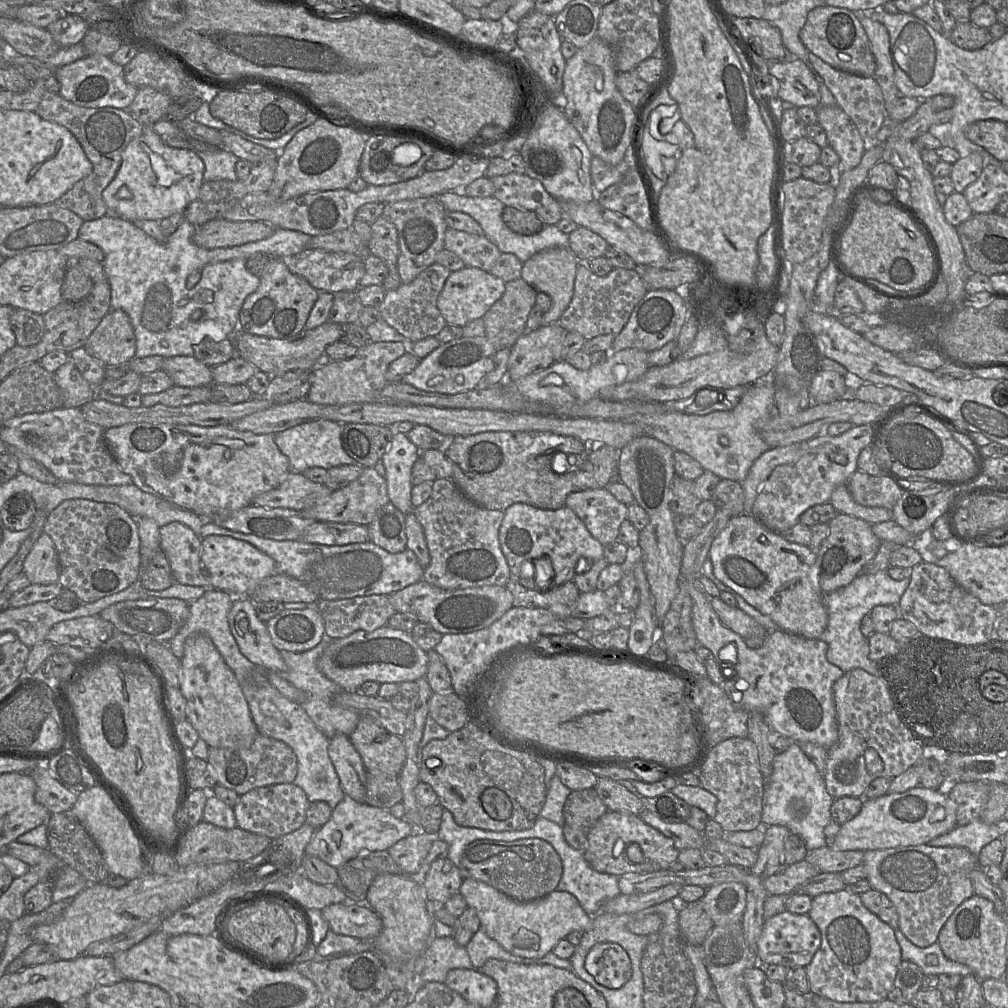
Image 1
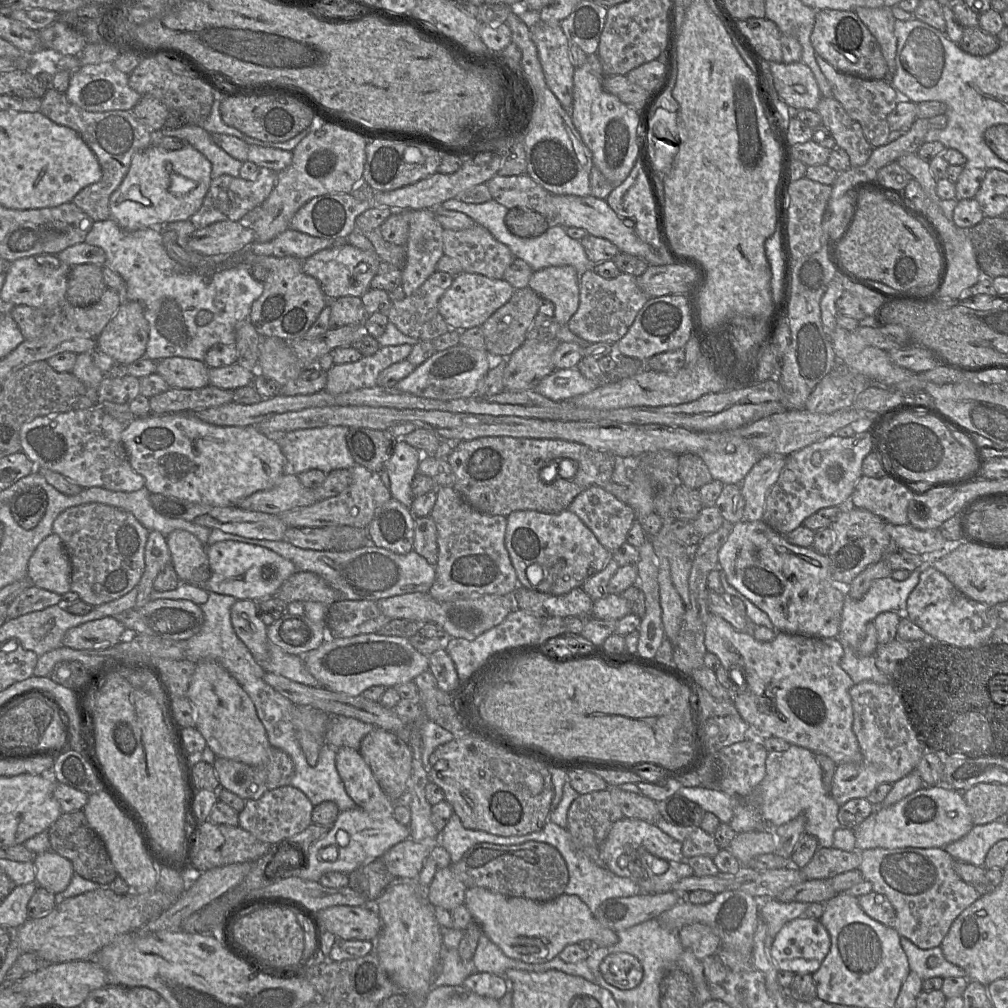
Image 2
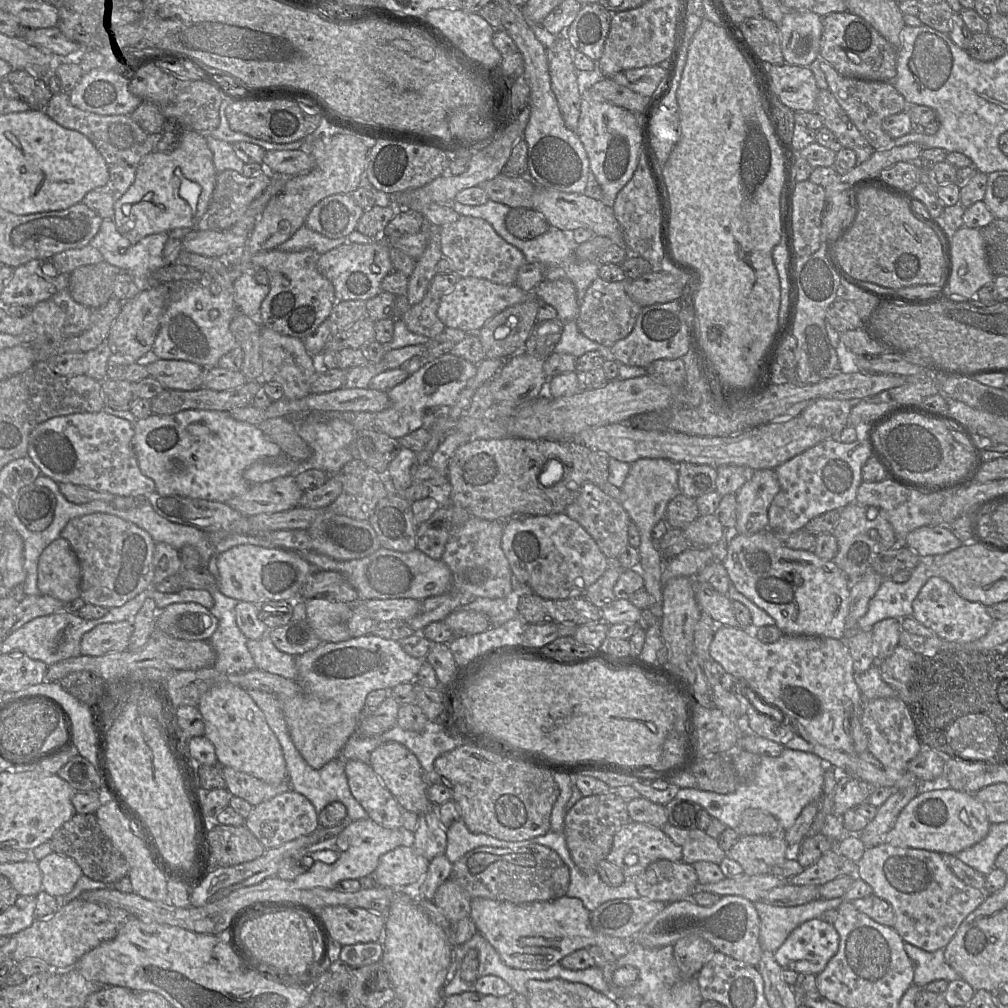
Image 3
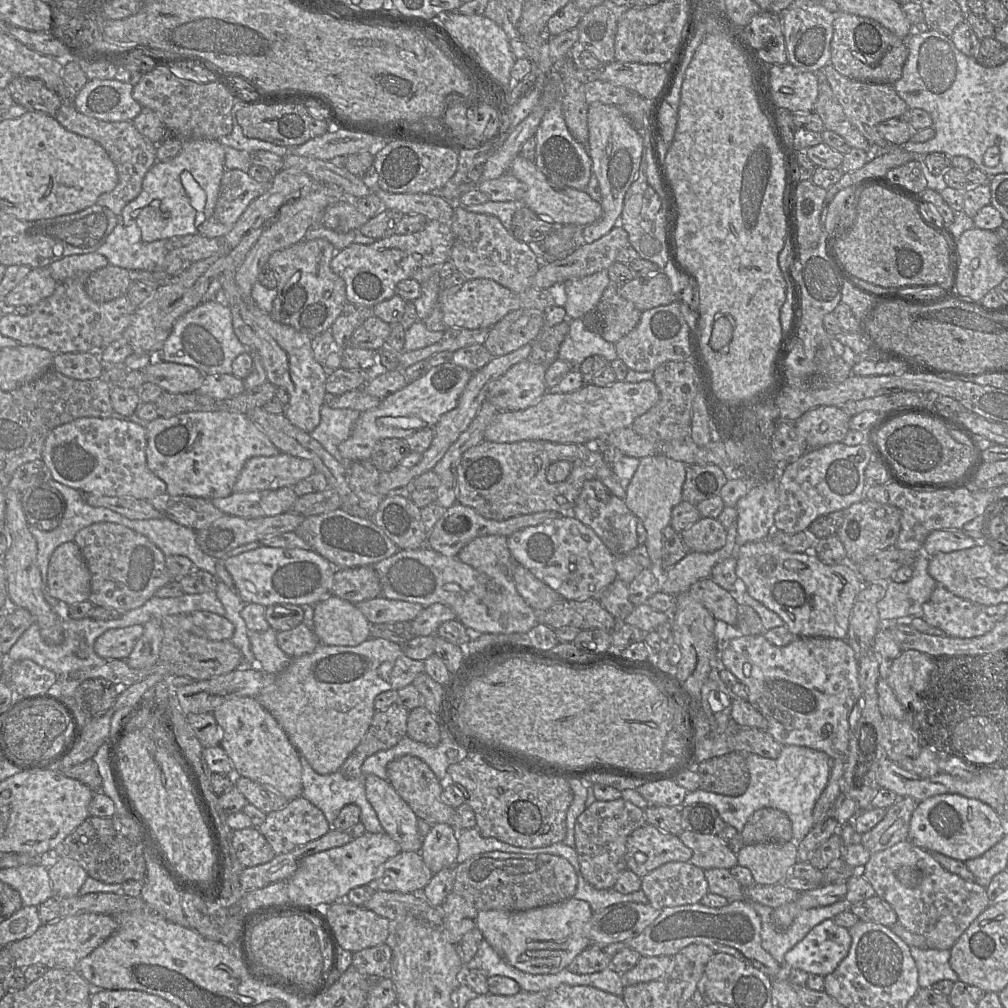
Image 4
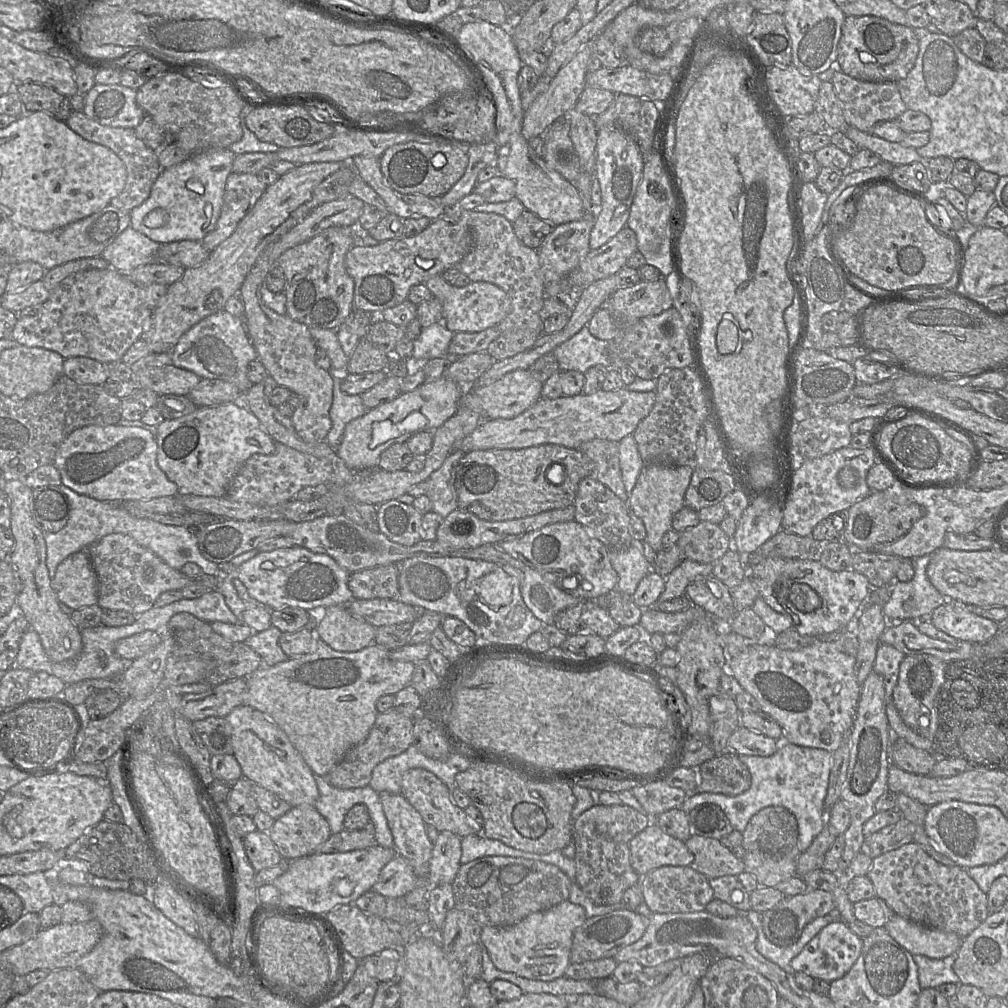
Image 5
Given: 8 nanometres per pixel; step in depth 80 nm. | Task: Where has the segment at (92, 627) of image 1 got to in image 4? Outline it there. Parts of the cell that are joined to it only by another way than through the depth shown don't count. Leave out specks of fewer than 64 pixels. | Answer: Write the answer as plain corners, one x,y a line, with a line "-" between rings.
142,625
109,629
97,638
94,650
104,659
126,660
143,631

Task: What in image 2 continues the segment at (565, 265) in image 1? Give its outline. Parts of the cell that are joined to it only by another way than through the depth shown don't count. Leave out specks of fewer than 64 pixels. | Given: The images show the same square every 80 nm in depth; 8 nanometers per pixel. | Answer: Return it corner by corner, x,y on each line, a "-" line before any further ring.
551,266
534,271
529,287
555,306
554,319
565,326
576,313
580,301
579,274
573,266

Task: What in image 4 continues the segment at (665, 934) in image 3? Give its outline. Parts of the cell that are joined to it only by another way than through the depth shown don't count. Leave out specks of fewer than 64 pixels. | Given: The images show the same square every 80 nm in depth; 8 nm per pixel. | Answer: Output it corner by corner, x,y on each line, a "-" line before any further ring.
749,900
729,901
727,905
719,908
707,907
701,903
664,908
638,936
601,949
610,957
625,947
635,950
640,956
673,957
690,944
704,944
716,953
730,954
759,969
772,980
788,979
789,971
783,970
762,947
761,919

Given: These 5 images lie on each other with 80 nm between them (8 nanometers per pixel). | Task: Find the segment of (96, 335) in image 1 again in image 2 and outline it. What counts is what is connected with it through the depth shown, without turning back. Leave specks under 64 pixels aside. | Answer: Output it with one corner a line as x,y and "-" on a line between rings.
124,301
101,332
96,350
110,356
116,364
128,365
144,357
149,329
144,306
138,301

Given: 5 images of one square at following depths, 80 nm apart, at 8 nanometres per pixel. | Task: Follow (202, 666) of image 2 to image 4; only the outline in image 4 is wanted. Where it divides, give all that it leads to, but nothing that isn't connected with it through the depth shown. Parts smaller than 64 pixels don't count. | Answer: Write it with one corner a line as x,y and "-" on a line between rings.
236,697
227,700
212,714
223,730
220,746
233,764
234,775
269,786
288,800
302,796
300,754
282,727
256,697

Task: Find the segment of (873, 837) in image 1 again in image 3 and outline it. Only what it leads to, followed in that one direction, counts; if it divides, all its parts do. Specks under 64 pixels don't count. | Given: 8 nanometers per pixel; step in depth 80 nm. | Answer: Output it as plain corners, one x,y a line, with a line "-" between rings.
933,789
920,792
905,806
886,835
885,844
955,855
983,840
989,828
986,809
974,794

